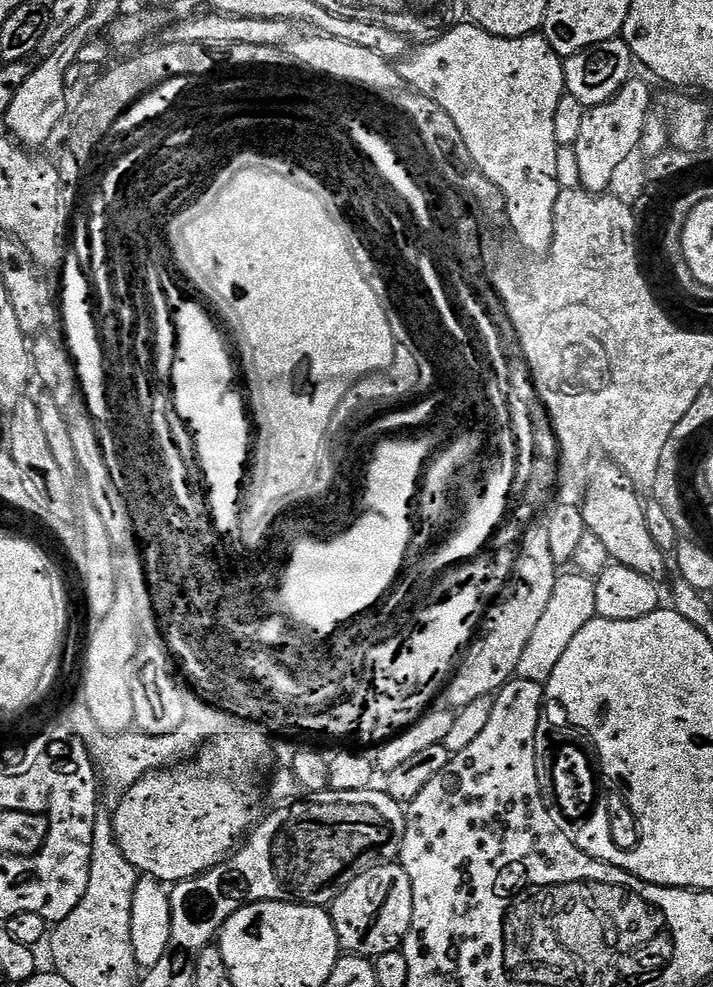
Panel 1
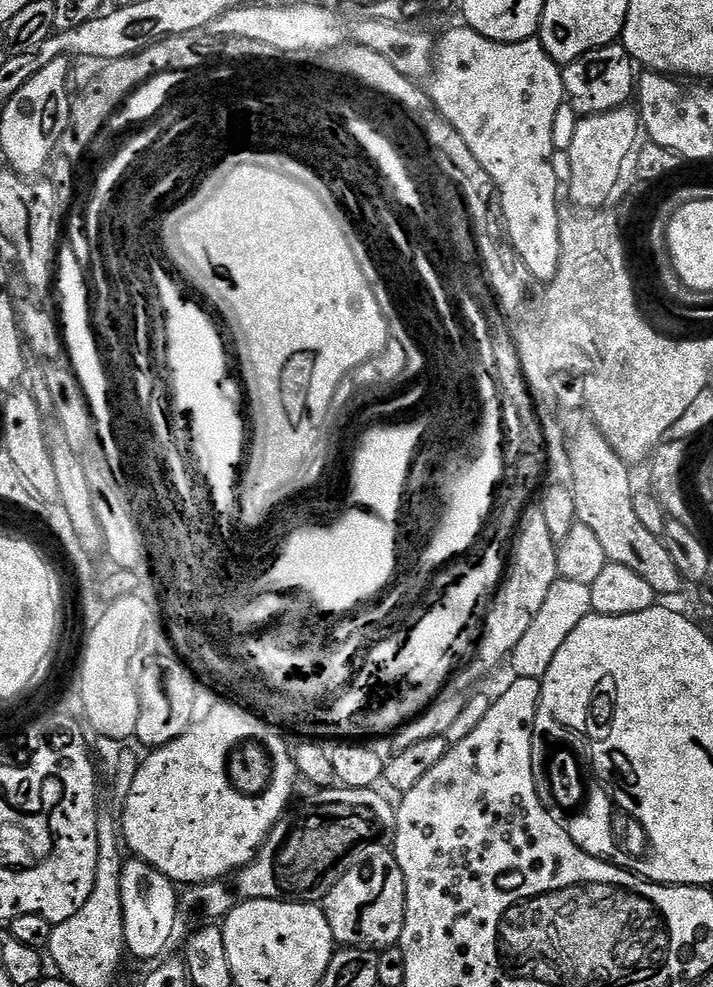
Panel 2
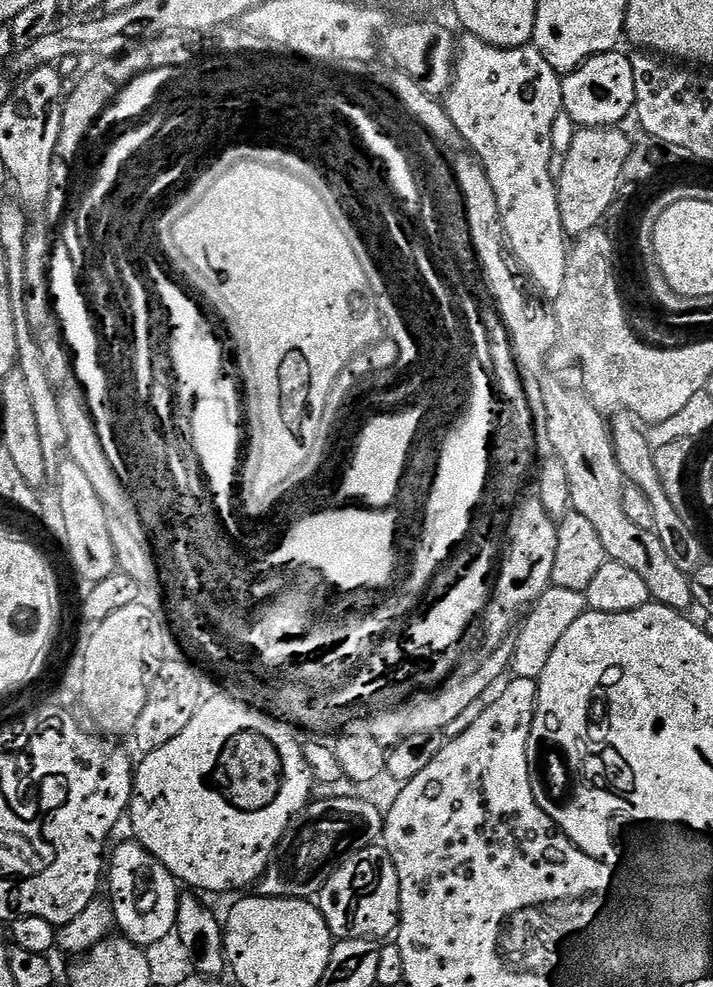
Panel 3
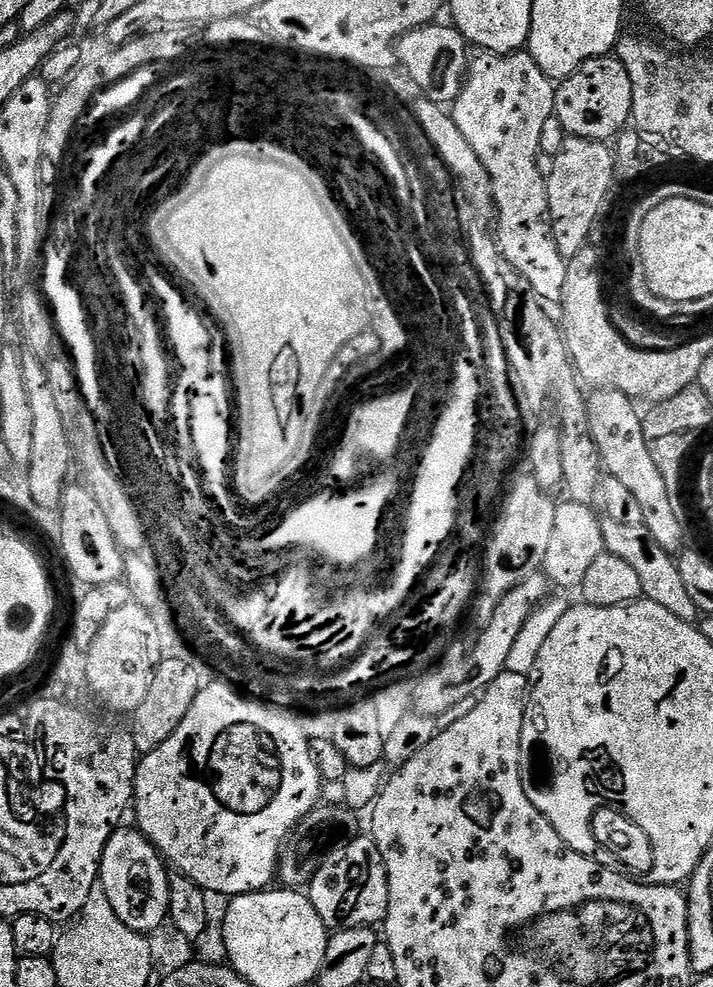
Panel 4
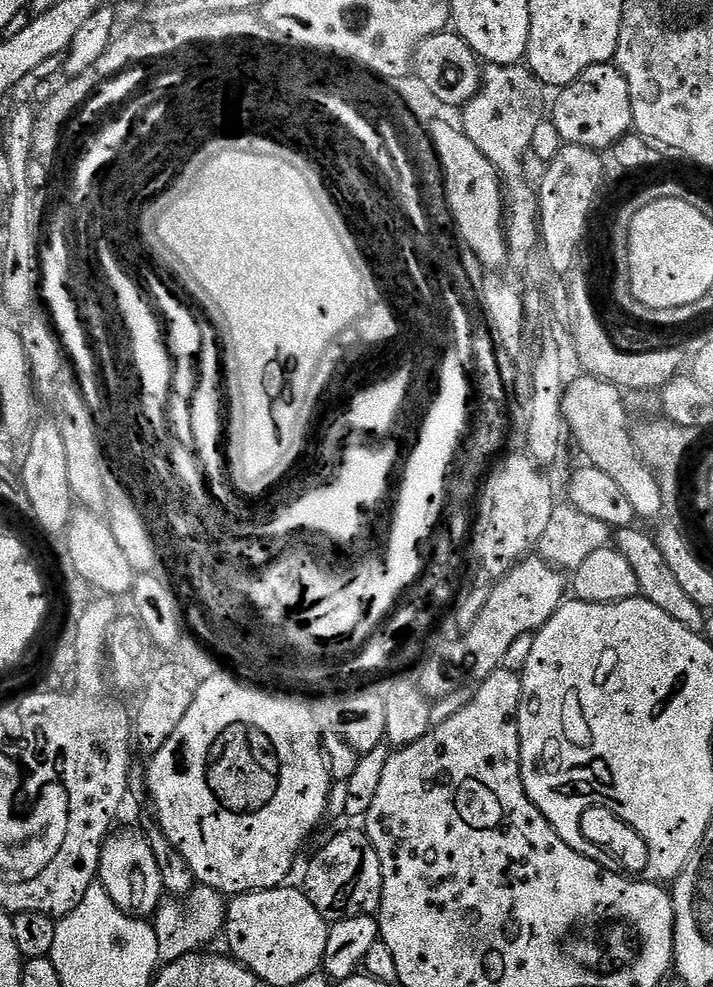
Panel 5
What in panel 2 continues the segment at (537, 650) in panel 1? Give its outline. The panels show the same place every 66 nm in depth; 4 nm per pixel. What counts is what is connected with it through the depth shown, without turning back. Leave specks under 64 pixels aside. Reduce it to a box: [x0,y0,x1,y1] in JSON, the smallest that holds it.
[510,578,593,681]

